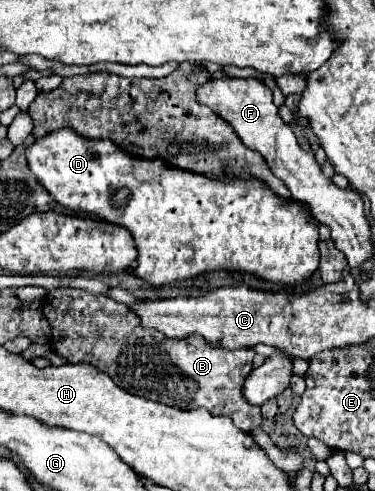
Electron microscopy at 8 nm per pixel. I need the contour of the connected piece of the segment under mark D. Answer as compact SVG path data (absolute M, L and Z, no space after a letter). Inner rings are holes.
M68 128L38 138L28 146L26 158L30 170L58 204L74 212L96 214L132 232L138 248L134 276L154 288L172 286L212 270L244 272L272 284L300 286L306 284L318 268L318 226L312 222L308 210L300 202L276 198L264 182L204 178L194 172L170 168L160 160L128 156L110 140L86 140Z

